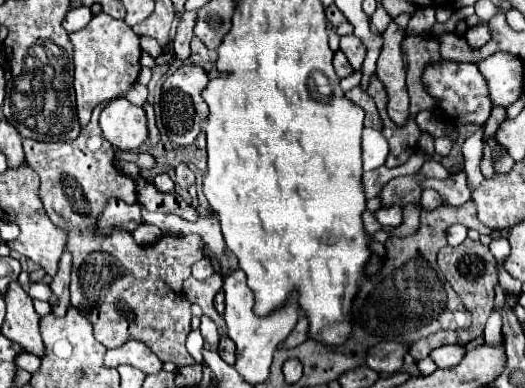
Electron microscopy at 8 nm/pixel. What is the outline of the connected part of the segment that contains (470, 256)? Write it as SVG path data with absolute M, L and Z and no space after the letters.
M465 240L461 246L453 248L453 246L445 246L439 250L439 256L437 256L437 264L443 272L443 276L447 278L447 282L455 288L455 292L461 296L463 304L469 308L471 316L473 316L473 324L471 328L467 330L439 330L437 334L431 334L423 340L419 340L417 344L413 344L409 348L409 354L419 362L421 358L427 356L427 352L431 352L433 348L437 346L445 346L445 344L467 344L469 340L473 338L481 338L483 336L483 328L485 328L485 322L493 310L493 298L495 298L495 286L499 284L499 270L497 270L497 260L495 256L491 254L489 246L481 244L479 240Z

